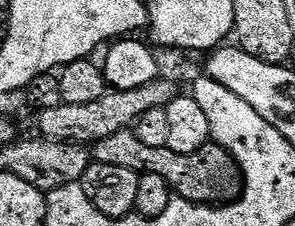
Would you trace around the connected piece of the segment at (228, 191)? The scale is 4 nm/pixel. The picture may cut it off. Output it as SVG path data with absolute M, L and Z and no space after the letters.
M133 129L116 132L102 142L93 143L93 161L104 164L120 164L120 168L132 168L162 176L177 197L194 202L197 206L217 206L238 201L244 189L244 170L222 144L207 144L196 152L177 154L169 148L148 148L138 140Z

